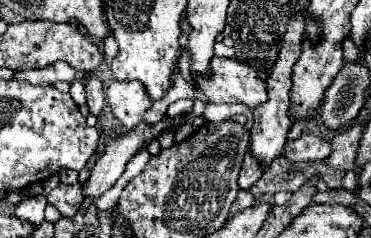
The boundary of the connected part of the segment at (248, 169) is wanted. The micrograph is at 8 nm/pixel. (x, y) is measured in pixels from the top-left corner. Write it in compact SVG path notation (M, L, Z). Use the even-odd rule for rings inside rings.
M247 153L245 159L243 159L241 173L239 173L239 187L241 189L251 189L255 185L255 181L259 181L261 175L263 175L261 163L251 153Z

